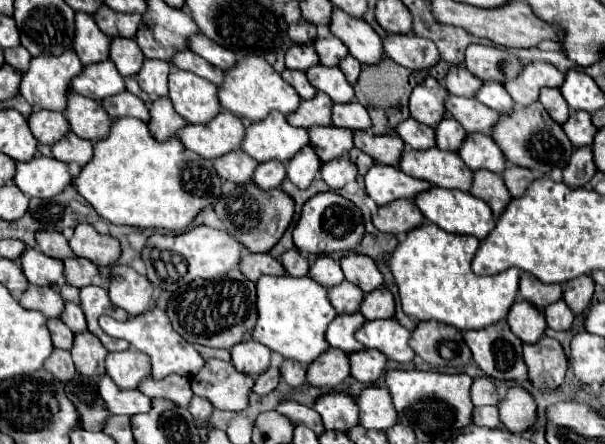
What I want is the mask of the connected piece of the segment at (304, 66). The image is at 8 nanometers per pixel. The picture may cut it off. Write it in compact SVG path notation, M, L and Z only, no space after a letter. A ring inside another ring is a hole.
M292 45L286 51L286 65L288 69L298 69L298 71L308 71L308 67L318 65L318 55L312 47L308 45Z

